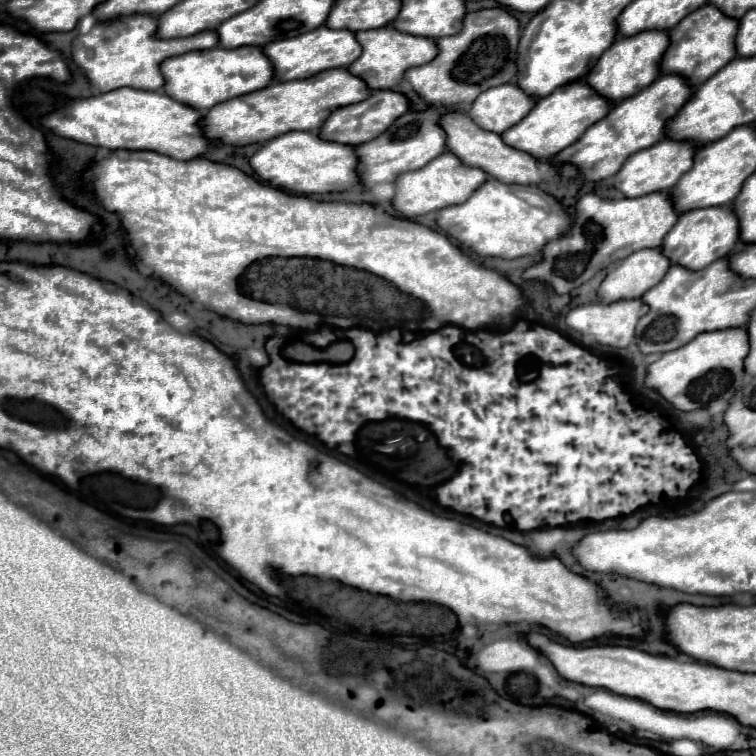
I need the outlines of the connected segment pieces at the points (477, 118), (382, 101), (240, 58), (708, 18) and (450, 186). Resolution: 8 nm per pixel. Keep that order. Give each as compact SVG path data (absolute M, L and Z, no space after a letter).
M504 84L482 92L470 108L470 118L484 130L504 134L530 114L534 102L538 102L538 98L530 98L514 84Z
M376 90L370 98L360 104L350 104L334 110L334 114L330 114L330 118L324 122L320 136L332 142L358 146L362 142L370 142L370 138L378 138L378 134L382 134L382 130L388 130L402 114L406 114L406 98L402 98L402 92Z
M240 46L238 50L194 50L164 60L160 68L166 78L164 92L204 114L220 102L248 94L250 90L260 90L274 80L274 66L270 66L270 58L266 58L264 50L258 46Z
M706 4L694 10L678 26L674 26L674 30L668 32L670 46L662 60L662 72L680 74L694 86L698 86L698 82L706 82L710 74L716 74L718 70L722 70L722 66L730 62L730 58L736 58L734 30L738 30L738 20L722 18L722 14L714 10L714 6Z
M444 152L442 156L428 162L424 168L406 172L396 180L396 196L392 206L404 218L424 216L428 212L442 210L442 206L454 206L454 202L466 202L466 198L470 198L470 194L474 194L474 190L478 190L478 186L482 186L486 178L488 174L482 174L482 170L474 166L462 166L462 162L454 158L454 154Z

